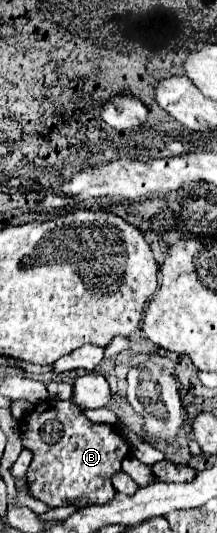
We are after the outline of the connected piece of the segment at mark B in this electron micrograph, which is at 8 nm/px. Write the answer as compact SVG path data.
M50 398L36 404L18 424L24 448L32 450L34 458L26 472L26 484L32 496L56 508L66 504L102 504L114 498L112 476L120 472L122 460L130 454L130 444L114 426L94 424L70 400Z

